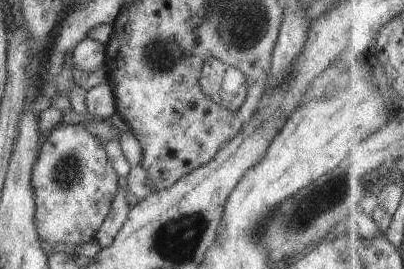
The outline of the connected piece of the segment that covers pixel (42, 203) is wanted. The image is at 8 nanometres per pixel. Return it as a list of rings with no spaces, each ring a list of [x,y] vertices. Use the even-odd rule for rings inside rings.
[[[64,121],[60,127],[53,125],[30,173],[38,237],[48,245],[64,243],[67,252],[75,245],[92,241],[116,195],[118,178],[104,147],[86,127],[66,125]]]

